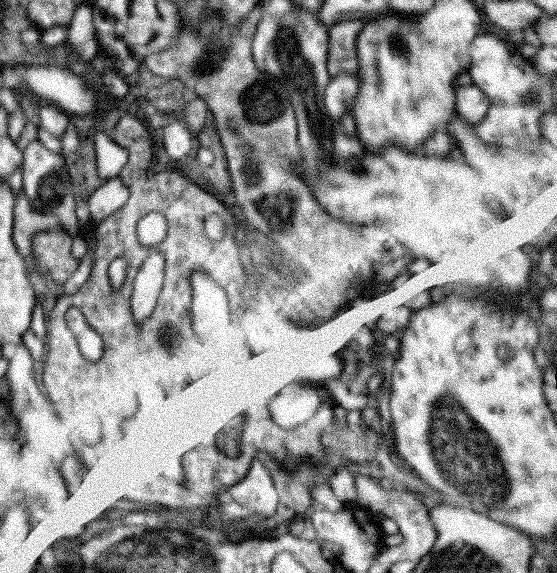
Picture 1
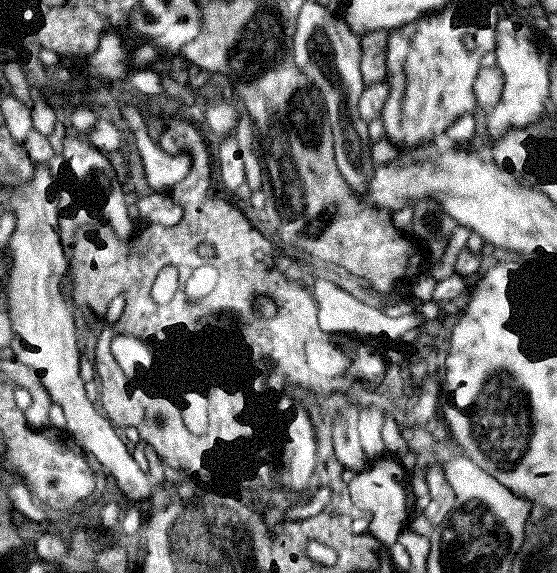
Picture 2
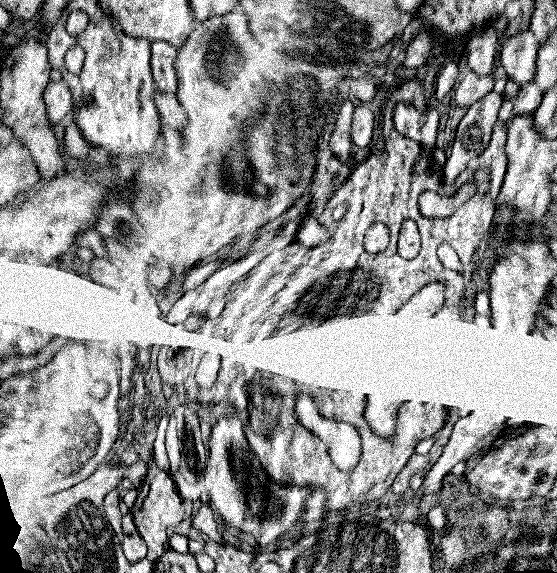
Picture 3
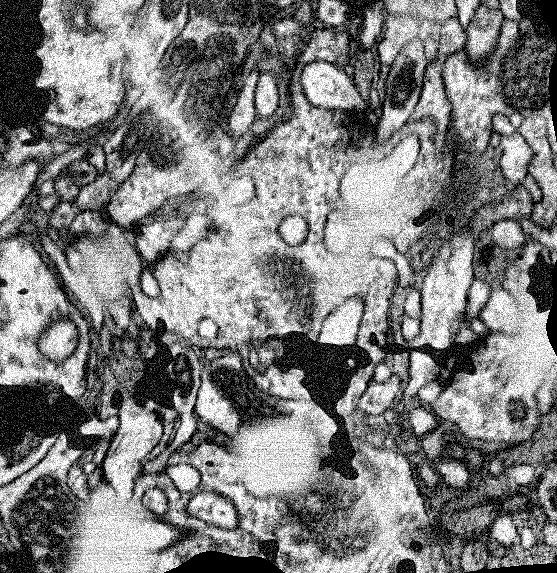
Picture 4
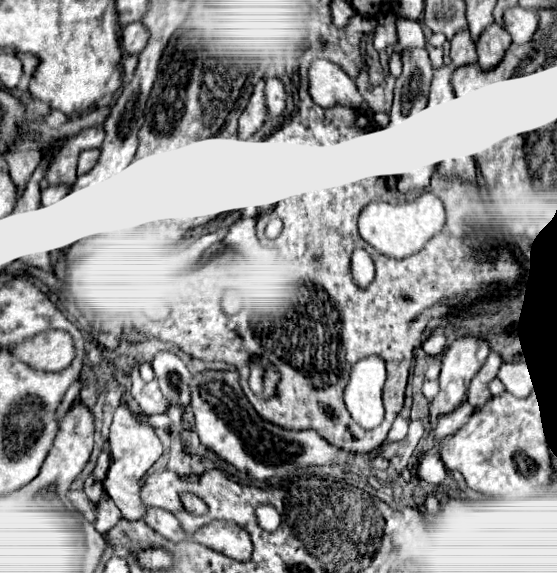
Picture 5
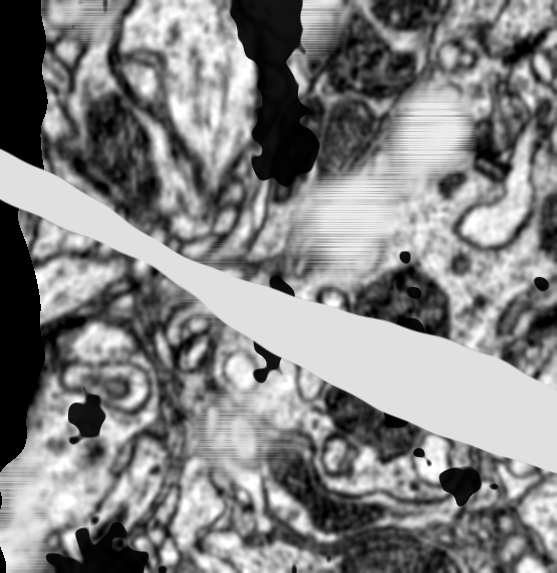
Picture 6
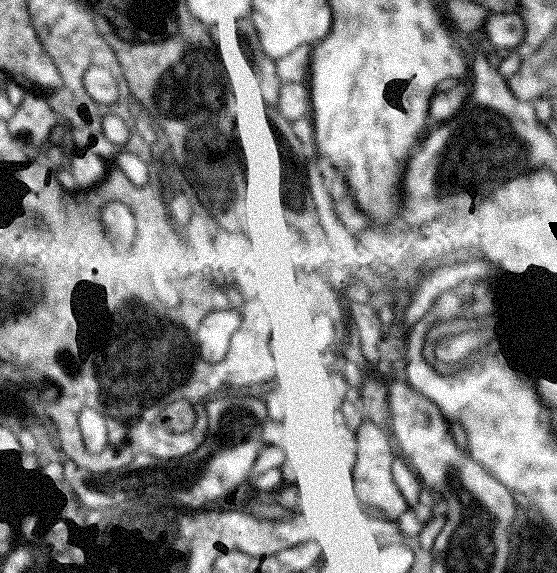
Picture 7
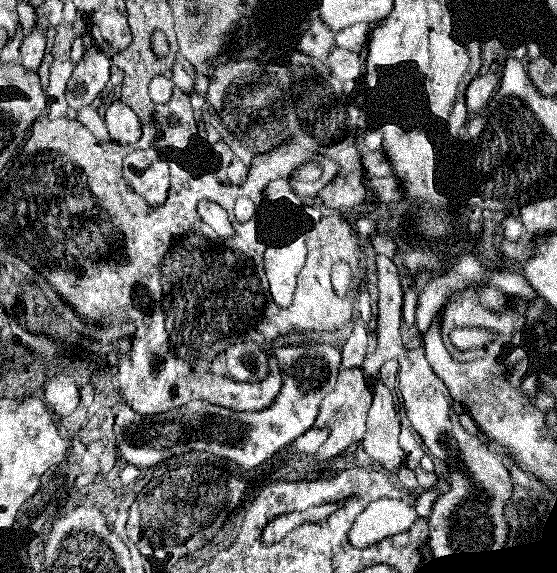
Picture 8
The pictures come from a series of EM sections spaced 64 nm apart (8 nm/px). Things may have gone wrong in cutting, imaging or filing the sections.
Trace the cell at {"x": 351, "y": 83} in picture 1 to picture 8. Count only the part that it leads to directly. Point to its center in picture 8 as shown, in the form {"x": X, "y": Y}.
{"x": 345, "y": 66}

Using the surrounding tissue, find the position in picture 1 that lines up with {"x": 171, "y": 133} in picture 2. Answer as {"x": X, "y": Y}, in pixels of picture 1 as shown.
{"x": 120, "y": 124}

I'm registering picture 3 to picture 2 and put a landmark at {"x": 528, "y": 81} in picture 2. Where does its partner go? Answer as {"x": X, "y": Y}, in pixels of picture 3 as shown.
{"x": 12, "y": 98}

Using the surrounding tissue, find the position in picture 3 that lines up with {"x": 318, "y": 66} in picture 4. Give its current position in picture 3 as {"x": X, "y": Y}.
{"x": 404, "y": 101}

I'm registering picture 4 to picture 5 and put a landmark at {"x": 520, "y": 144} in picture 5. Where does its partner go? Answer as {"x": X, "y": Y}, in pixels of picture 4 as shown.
{"x": 497, "y": 68}

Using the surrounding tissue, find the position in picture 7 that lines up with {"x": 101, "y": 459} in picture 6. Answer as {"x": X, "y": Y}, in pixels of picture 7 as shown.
{"x": 473, "y": 422}

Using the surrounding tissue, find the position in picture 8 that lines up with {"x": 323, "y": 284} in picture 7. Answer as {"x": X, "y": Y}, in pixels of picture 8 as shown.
{"x": 355, "y": 227}

